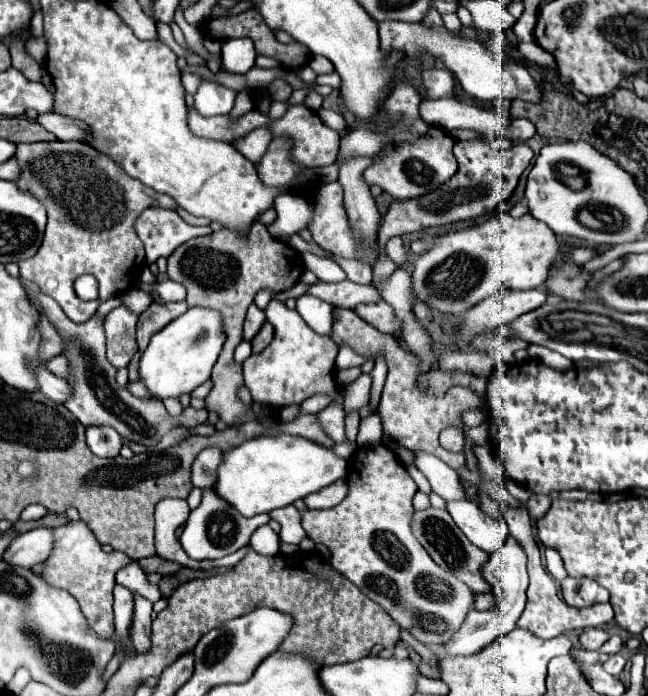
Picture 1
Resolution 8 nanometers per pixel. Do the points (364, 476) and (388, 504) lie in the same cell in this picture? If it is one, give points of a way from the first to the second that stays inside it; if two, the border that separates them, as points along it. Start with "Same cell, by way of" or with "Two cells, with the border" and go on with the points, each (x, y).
Same cell, by way of (390, 496)

